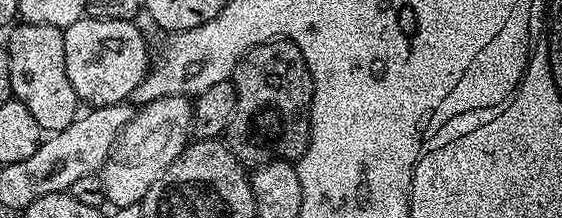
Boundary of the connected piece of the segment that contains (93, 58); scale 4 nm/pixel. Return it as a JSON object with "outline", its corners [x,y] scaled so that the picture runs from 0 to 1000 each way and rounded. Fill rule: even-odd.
{"outline":[[[141,83],[132,110],[112,124],[114,234],[117,239],[117,349],[132,404],[144,472],[158,468],[158,491],[206,486],[212,468],[228,468],[238,404],[256,362],[267,317],[265,179],[254,156],[240,96],[174,92],[173,83]]]}

